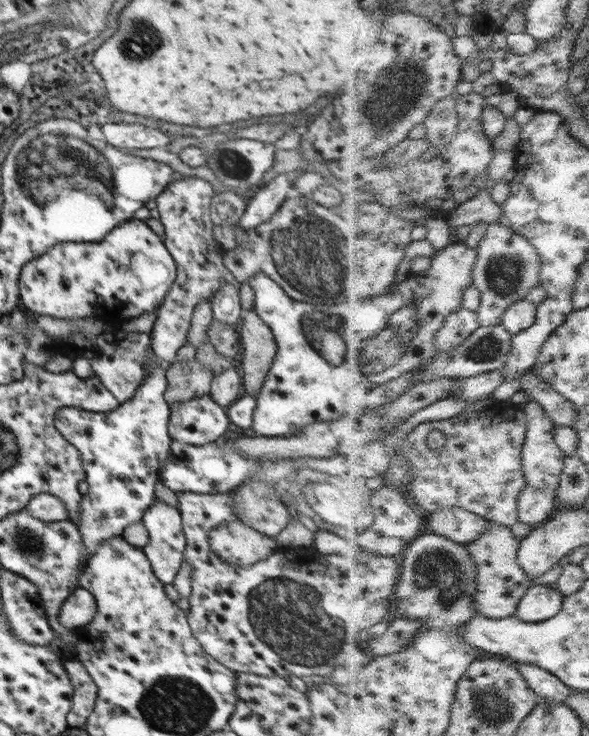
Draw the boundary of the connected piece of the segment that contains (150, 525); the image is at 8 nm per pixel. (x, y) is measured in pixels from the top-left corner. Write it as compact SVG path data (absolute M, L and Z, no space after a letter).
M155 500L144 513L141 523L149 532L150 542L142 550L151 563L154 575L164 584L172 583L182 566L183 552L184 548L186 548L186 537L184 536L180 509Z

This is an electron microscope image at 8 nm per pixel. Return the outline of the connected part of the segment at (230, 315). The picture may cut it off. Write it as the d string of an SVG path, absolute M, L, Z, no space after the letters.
M224 284L211 300L213 320L236 325L241 320L244 309L240 307L239 285Z

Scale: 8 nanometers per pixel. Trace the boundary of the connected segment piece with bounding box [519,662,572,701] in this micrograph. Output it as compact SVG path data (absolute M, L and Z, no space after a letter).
M523 662L520 663L522 674L529 681L530 686L546 701L567 701L570 690L558 675L542 665Z

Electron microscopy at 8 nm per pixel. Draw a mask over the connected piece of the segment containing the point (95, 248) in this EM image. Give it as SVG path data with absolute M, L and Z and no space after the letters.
M134 217L120 225L116 224L114 230L110 229L106 238L96 244L60 242L60 244L54 244L42 256L26 263L18 279L20 307L30 313L33 318L39 316L52 316L59 319L88 317L88 304L92 304L92 310L94 306L100 304L106 310L110 308L116 314L116 294L118 294L118 306L124 306L124 318L138 318L150 310L156 310L176 278L176 262L165 248L162 238L156 232L152 232L145 221Z

